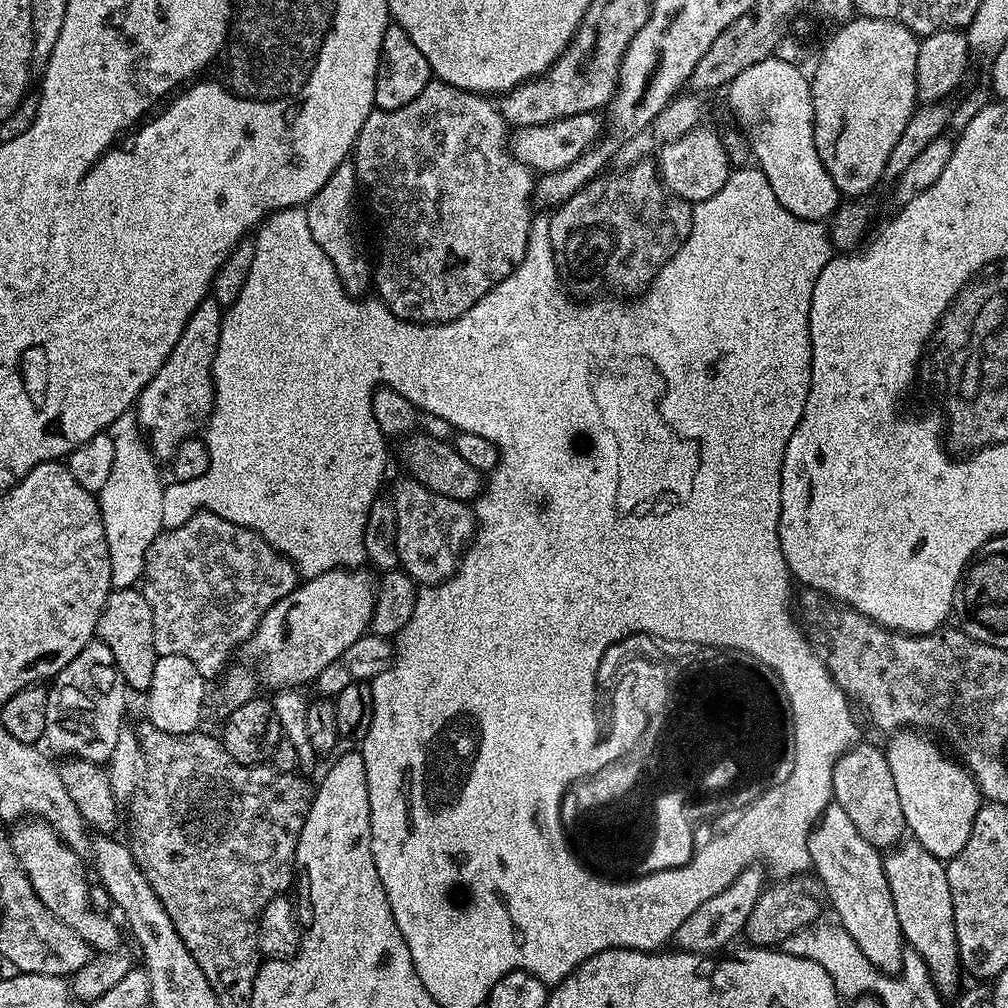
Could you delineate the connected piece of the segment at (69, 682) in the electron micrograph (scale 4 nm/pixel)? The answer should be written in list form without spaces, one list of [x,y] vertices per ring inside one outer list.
[[[94,638],[51,681],[46,702],[46,744],[61,752],[61,757],[107,765],[114,746],[118,746],[118,734],[125,727],[128,696],[130,689],[114,662],[114,654],[110,654],[110,646]]]

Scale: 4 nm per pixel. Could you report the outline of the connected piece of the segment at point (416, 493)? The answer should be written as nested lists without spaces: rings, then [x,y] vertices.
[[[403,478],[392,492],[390,506],[396,512],[396,545],[398,546],[399,567],[411,580],[420,586],[441,584],[455,574],[460,557],[472,543],[476,534],[476,513],[465,501],[455,500],[442,494],[434,494],[416,480]]]

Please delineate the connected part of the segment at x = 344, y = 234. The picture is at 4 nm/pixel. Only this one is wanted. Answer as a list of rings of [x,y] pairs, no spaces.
[[[345,162],[326,178],[326,186],[314,194],[314,198],[308,201],[306,211],[308,214],[308,225],[310,234],[314,234],[314,242],[326,250],[326,258],[334,262],[334,270],[338,270],[338,278],[342,286],[352,296],[363,297],[364,292],[373,287],[374,264],[368,261],[362,245],[356,241],[356,212],[352,209],[352,195],[358,192],[358,181],[356,170],[351,163]]]

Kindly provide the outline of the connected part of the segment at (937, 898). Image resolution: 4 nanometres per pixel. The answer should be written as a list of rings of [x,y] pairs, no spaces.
[[[905,839],[896,845],[884,856],[884,869],[886,870],[886,882],[890,882],[890,894],[894,898],[894,911],[898,914],[898,926],[902,930],[907,947],[917,952],[926,962],[928,973],[932,975],[934,986],[940,992],[941,997],[955,997],[961,987],[960,955],[958,954],[958,942],[954,934],[954,901],[950,899],[950,878],[945,861],[938,859],[930,850],[926,850],[917,840]]]

